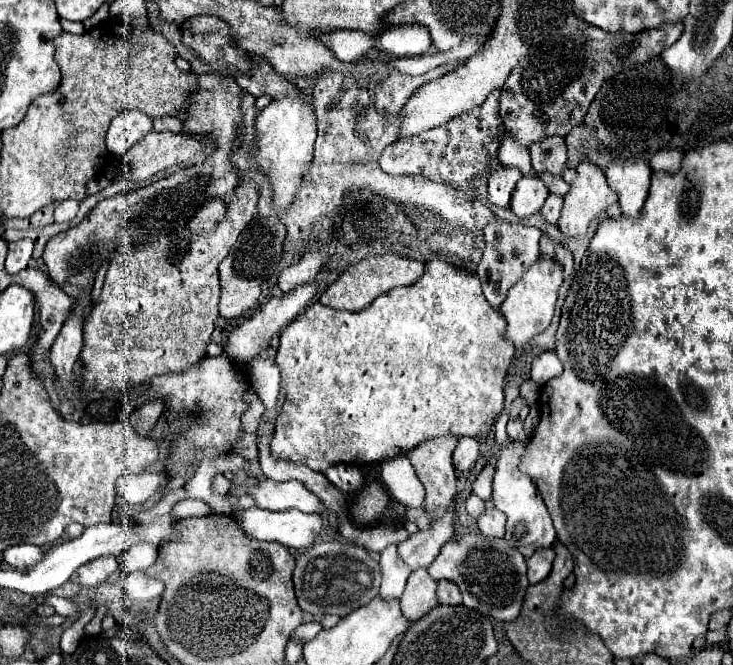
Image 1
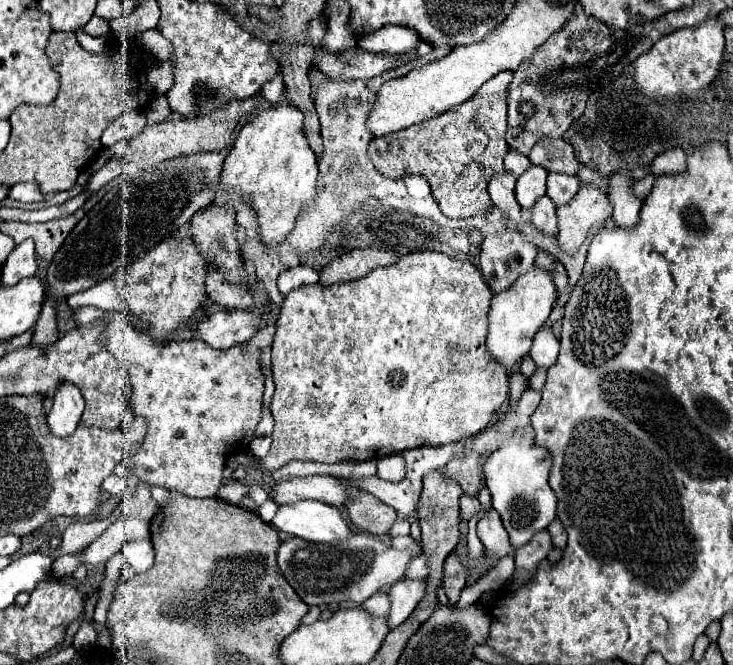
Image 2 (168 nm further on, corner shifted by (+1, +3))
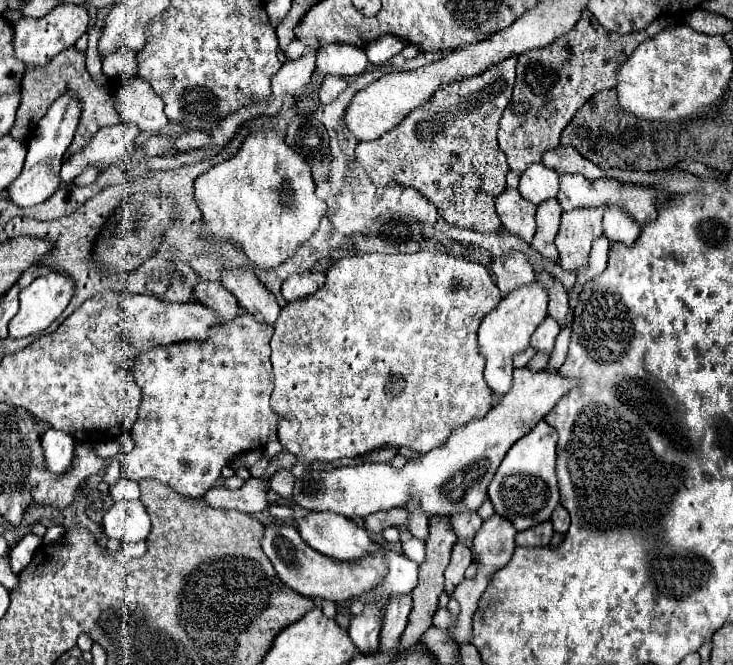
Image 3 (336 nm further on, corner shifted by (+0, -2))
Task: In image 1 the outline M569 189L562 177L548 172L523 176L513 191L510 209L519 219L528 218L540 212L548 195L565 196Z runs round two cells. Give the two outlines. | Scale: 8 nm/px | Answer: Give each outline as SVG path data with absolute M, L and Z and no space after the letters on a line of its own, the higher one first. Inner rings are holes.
M548 172L533 173L533 175L537 177L538 180L541 180L542 184L545 184L550 194L565 196L570 189L570 184L566 183L560 176Z
M534 175L523 176L517 182L510 200L510 209L519 219L528 218L537 212L550 195L549 191Z

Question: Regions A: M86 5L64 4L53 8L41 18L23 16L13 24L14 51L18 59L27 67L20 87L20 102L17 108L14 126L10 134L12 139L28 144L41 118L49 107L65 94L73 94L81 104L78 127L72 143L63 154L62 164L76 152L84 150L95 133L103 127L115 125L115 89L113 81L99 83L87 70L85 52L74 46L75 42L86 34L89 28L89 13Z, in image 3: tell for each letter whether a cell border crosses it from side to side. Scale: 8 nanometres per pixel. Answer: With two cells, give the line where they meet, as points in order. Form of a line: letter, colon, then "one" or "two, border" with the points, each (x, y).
A: two, border (73, 46), (67, 46), (43, 65), (29, 65), (27, 67)

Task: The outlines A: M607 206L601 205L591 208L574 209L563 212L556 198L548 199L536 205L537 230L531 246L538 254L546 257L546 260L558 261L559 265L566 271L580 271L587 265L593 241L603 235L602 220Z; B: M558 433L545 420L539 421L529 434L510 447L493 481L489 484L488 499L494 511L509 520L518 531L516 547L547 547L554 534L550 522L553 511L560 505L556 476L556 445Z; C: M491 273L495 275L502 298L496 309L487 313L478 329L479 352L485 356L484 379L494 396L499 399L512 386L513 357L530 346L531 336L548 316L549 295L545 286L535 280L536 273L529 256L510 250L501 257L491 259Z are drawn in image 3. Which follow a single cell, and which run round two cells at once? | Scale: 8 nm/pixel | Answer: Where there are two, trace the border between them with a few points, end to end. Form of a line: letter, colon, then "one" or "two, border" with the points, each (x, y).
A: two, border (563, 212), (559, 219), (559, 226), (554, 239), (558, 260)
B: two, border (549, 521), (544, 520), (527, 530), (518, 532)
C: two, border (534, 280), (511, 290), (502, 297)

